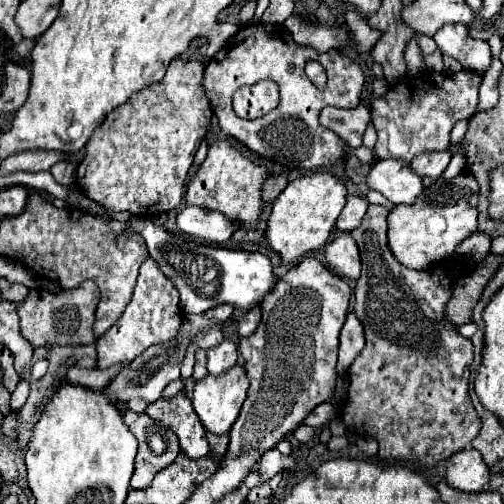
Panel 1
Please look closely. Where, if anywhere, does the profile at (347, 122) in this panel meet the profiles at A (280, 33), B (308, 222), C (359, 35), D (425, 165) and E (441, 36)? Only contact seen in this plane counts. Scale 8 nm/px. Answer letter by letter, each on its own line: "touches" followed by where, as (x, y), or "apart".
A: touches (330, 128)
B: apart
C: apart
D: apart
E: apart

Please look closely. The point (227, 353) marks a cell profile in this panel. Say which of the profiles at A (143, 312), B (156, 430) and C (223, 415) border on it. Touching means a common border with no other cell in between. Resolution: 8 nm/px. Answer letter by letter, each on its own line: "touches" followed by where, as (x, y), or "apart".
A: apart
B: apart
C: touches (224, 370)

